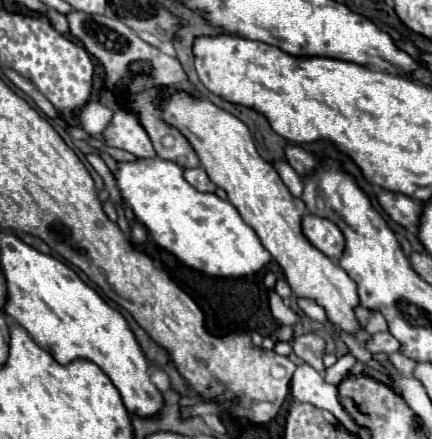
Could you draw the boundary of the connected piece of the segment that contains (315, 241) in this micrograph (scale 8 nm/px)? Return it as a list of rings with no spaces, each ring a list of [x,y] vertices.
[[[309,213],[303,217],[303,233],[311,245],[323,251],[329,259],[339,261],[345,249],[345,237],[333,221],[327,221],[323,217],[315,217]]]

